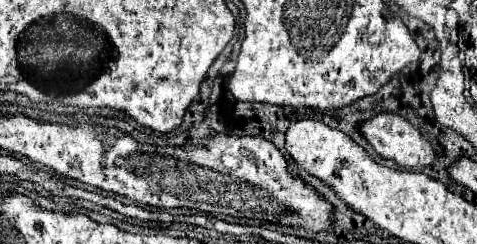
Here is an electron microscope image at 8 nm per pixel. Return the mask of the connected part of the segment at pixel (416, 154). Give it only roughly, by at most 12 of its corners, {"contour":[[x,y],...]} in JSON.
{"contour":[[405,117],[361,123],[381,157],[407,169],[437,161],[433,145]]}

